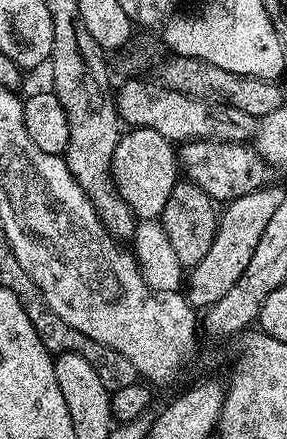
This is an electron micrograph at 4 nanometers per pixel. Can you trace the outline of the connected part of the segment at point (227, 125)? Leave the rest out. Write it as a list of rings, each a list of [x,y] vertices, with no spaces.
[[[128,79],[115,94],[116,110],[125,126],[158,131],[167,141],[235,141],[248,143],[256,136],[257,118],[238,111],[238,107],[199,101],[190,95],[182,95],[152,79]]]

